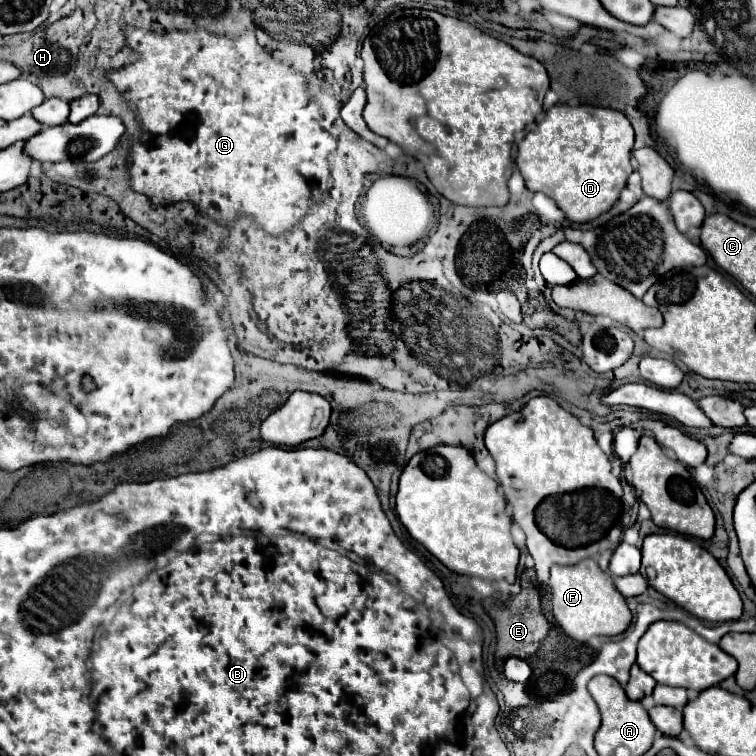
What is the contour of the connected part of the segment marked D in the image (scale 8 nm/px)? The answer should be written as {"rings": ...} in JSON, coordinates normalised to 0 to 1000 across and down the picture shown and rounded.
{"rings":[[[733,139],[722,147],[712,168],[701,173],[685,192],[683,216],[701,253],[717,253],[725,261],[730,261],[754,292],[778,295],[791,290],[796,282],[804,282],[810,271],[817,266],[820,253],[828,247],[831,231],[836,229],[833,221],[836,192],[839,192],[839,171],[825,149],[783,139],[765,139],[765,142]]]}

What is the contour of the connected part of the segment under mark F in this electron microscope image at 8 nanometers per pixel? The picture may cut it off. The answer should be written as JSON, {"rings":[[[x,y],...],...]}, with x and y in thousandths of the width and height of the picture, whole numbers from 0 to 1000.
{"rings":[[[772,739],[762,747],[730,747],[728,769],[730,808],[746,837],[762,848],[778,848],[788,840],[820,840],[831,832],[836,811],[810,771],[810,763],[791,750],[786,739]]]}

